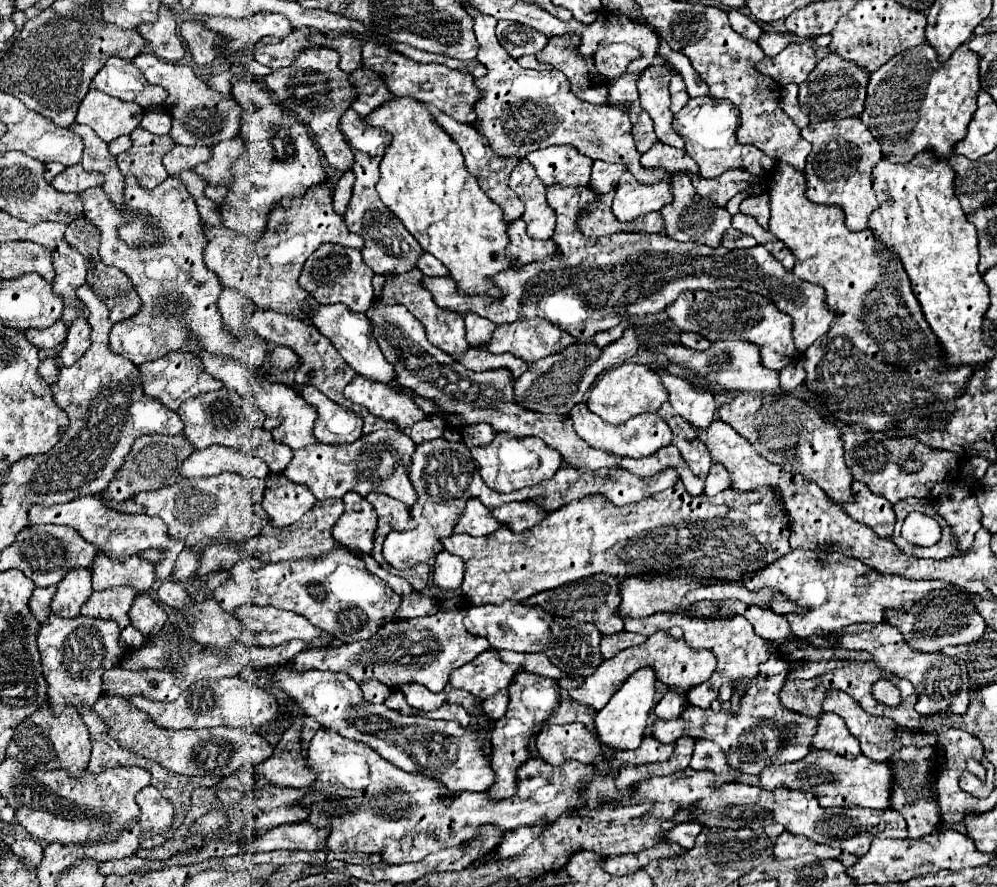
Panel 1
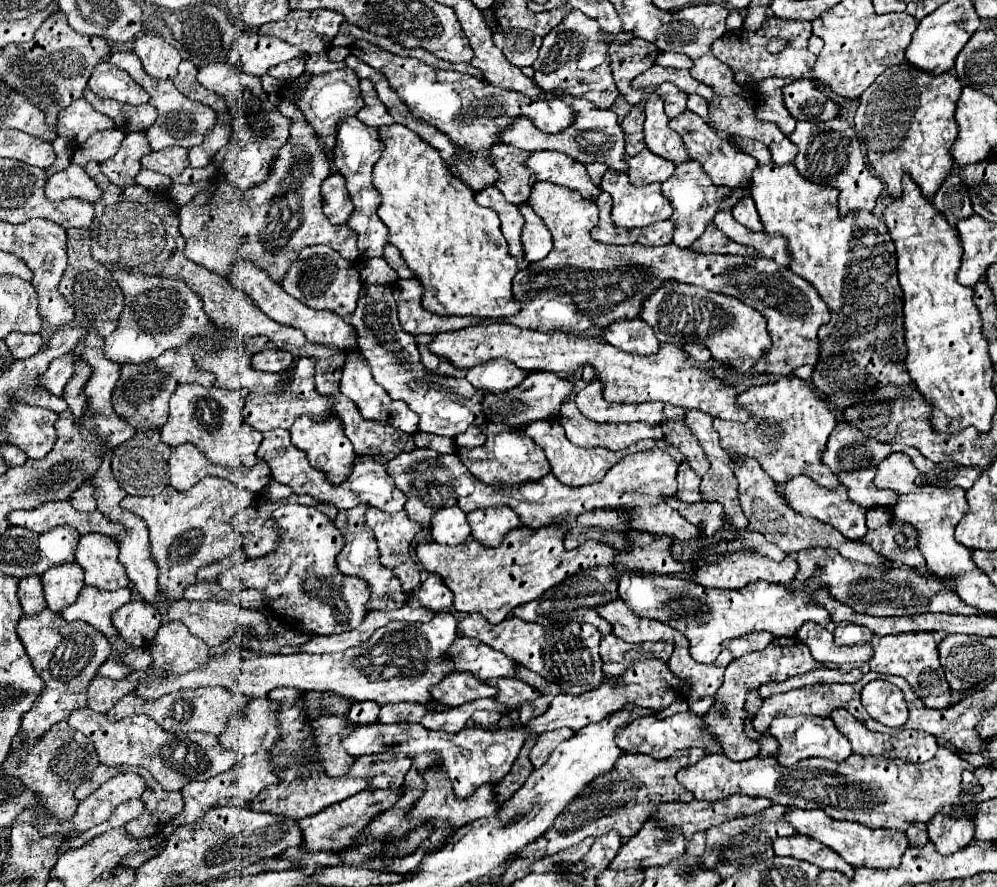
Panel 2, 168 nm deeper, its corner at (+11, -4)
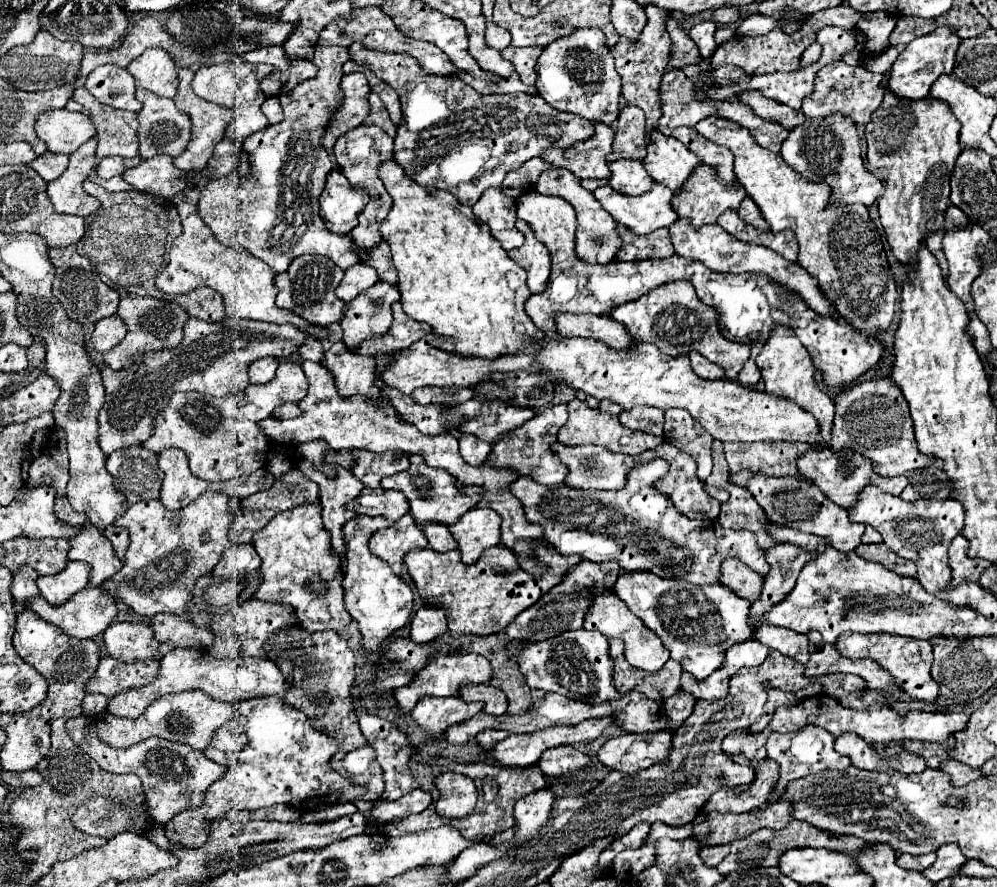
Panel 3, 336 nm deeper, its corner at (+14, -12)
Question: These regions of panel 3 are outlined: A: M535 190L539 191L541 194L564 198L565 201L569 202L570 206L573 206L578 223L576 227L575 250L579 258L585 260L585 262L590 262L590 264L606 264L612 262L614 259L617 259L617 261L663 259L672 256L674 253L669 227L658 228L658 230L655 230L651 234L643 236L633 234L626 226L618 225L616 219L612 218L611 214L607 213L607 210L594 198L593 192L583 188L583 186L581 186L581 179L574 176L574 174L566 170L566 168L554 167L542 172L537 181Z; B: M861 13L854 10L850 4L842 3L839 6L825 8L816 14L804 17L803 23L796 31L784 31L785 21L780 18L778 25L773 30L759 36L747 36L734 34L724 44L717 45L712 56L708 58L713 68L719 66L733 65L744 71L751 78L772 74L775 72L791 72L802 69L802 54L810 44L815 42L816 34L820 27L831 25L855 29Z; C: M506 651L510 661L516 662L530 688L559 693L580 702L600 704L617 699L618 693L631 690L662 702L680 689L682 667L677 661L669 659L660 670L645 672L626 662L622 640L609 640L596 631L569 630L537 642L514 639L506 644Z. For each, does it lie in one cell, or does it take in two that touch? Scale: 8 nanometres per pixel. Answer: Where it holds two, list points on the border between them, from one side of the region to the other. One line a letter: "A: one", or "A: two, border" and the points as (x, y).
A: two, border (618, 225), (615, 231), (621, 243), (615, 254), (616, 258)
B: one
C: two, border (609, 640), (608, 655), (613, 663), (611, 681), (618, 692)

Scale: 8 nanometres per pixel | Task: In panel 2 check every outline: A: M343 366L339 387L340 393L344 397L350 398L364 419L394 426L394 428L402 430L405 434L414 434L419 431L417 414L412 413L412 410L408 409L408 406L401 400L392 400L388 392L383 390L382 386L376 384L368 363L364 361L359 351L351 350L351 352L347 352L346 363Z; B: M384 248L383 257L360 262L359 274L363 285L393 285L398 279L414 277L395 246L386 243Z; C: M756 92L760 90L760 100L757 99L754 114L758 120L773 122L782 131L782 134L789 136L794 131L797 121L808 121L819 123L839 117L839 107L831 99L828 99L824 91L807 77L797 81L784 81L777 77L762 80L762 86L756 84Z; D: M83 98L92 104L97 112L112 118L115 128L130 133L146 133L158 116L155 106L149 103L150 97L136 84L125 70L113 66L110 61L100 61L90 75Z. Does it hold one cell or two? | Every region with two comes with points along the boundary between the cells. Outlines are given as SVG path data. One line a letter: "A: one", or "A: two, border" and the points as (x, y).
A: one
B: two, border (383, 257), (395, 271), (398, 278)
C: two, border (787, 81), (781, 87), (781, 98), (787, 111), (797, 120)
D: two, border (87, 88), (101, 97), (133, 104), (148, 103)

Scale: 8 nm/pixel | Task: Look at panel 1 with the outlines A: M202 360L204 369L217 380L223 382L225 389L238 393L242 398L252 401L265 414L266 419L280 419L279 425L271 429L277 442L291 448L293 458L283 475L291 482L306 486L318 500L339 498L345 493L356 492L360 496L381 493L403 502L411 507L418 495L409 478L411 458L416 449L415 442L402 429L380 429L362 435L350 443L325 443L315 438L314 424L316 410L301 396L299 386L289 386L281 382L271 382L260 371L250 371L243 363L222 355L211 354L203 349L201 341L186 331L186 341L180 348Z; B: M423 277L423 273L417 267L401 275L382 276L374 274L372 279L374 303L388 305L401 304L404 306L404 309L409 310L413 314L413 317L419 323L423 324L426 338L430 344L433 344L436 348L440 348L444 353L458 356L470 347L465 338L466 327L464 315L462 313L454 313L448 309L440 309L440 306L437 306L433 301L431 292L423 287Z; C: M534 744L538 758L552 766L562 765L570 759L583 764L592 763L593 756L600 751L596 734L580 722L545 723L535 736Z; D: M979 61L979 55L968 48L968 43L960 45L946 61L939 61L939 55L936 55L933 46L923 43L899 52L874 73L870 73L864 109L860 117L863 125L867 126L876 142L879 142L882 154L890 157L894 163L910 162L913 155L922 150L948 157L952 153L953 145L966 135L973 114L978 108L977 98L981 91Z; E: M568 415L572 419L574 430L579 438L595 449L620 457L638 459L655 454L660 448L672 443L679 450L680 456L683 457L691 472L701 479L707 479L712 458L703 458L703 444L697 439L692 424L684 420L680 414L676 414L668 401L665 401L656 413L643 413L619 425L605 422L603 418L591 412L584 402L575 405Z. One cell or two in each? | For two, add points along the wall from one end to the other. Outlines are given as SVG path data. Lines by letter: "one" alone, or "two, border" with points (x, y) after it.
A: one
B: one
C: one
D: one
E: two, border (655, 413), (670, 428), (672, 442)

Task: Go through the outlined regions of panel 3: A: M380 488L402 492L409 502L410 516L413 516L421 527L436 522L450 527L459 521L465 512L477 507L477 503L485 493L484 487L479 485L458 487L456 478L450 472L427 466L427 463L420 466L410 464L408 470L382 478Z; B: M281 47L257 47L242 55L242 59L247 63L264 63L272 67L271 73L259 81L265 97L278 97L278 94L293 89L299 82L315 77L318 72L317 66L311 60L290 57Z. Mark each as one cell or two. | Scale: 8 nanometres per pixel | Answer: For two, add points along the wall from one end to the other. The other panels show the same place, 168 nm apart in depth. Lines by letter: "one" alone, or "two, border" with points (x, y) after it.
A: one
B: one

